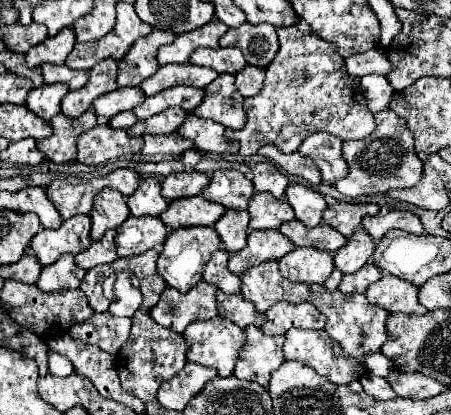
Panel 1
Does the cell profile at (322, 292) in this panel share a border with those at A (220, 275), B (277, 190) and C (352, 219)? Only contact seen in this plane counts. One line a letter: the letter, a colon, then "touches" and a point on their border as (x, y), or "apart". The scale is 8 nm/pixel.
A: apart
B: apart
C: apart

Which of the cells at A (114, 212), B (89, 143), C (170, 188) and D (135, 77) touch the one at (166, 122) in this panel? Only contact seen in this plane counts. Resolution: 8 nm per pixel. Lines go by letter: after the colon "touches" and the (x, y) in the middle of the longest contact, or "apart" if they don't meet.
A: apart
B: touches (132, 136)
C: apart
D: apart

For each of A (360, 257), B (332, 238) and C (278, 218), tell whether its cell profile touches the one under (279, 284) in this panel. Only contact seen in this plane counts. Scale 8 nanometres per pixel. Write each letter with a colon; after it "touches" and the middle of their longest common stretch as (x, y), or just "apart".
A: apart
B: apart
C: apart

